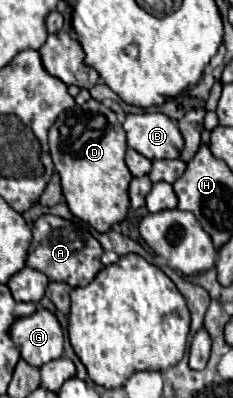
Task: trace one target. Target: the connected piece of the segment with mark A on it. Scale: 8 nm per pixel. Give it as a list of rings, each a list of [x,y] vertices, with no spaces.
[[[42,215],[32,227],[34,239],[28,249],[26,265],[48,275],[50,281],[62,281],[70,287],[86,287],[102,269],[102,247],[86,227],[78,227],[56,215]]]

